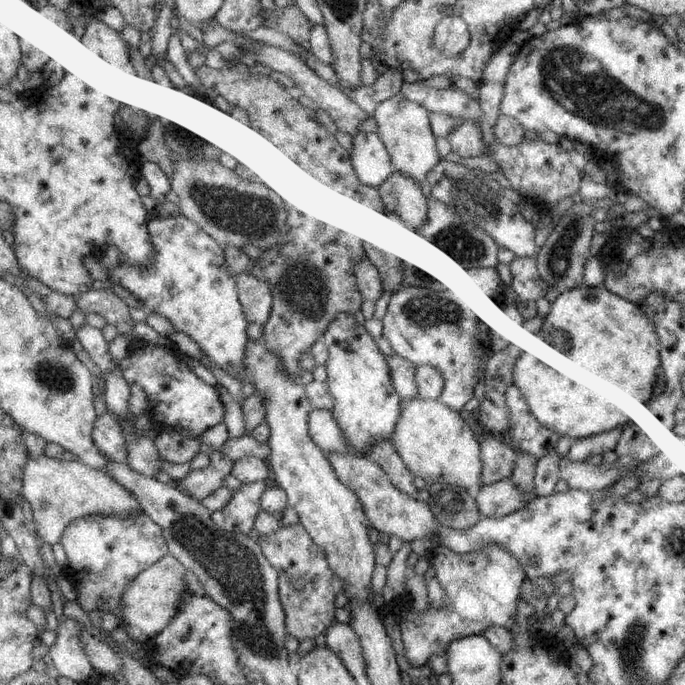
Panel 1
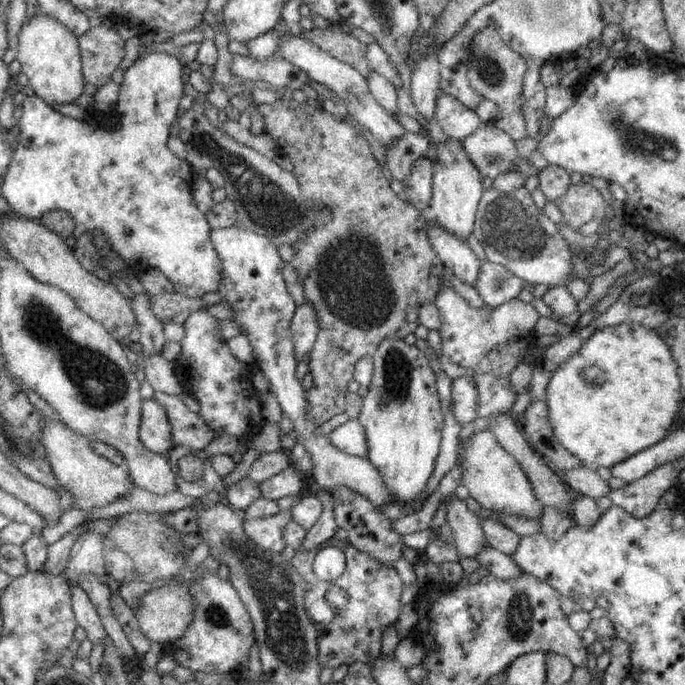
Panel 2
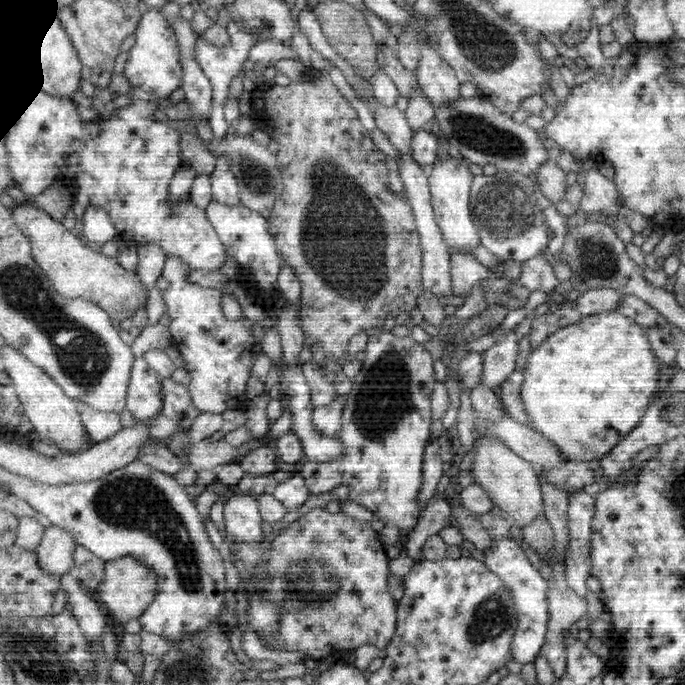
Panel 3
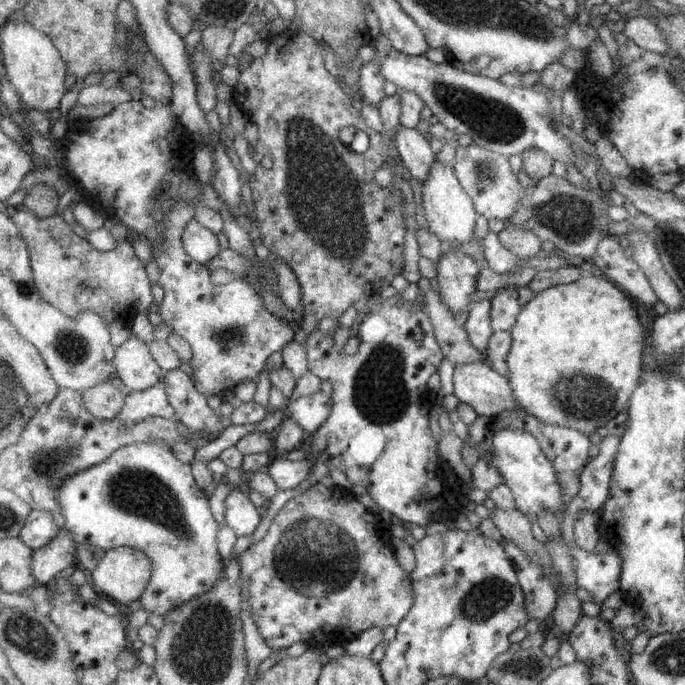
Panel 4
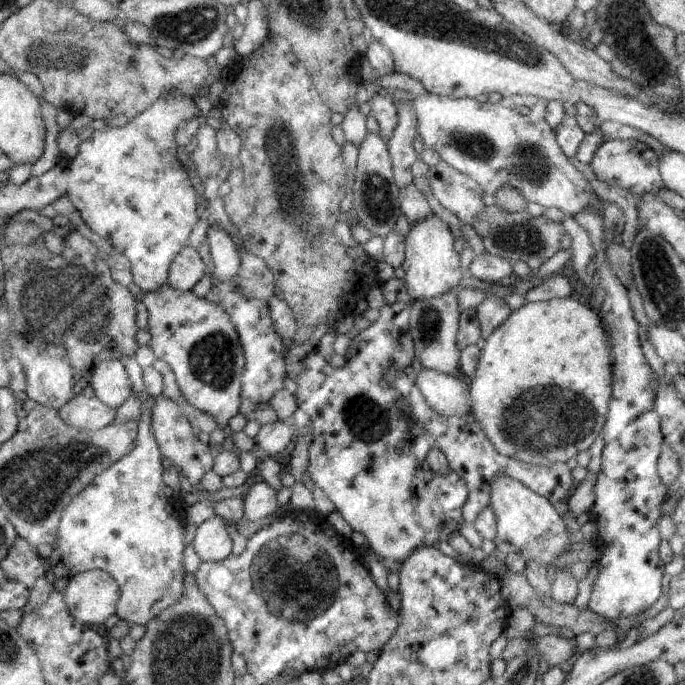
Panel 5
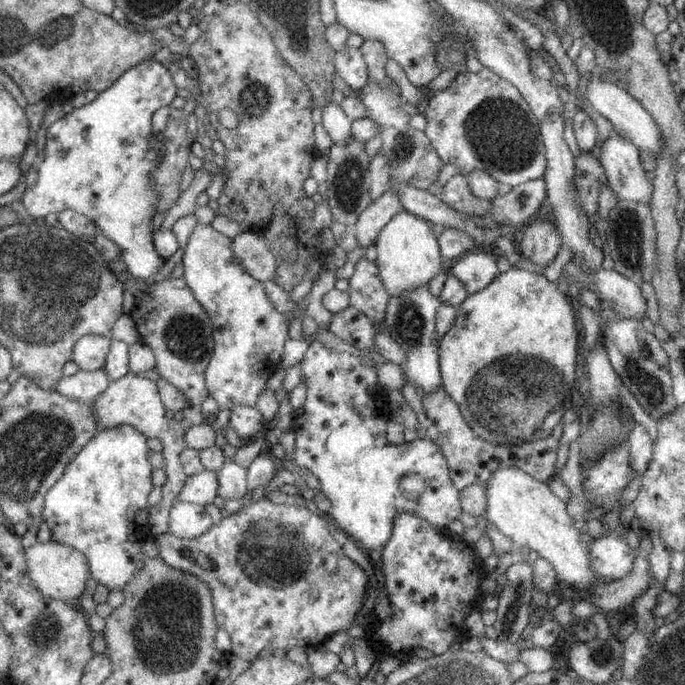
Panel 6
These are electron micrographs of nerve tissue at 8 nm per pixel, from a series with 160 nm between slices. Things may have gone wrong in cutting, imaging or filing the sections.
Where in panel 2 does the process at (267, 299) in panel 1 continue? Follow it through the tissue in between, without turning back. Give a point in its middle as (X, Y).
(304, 326)

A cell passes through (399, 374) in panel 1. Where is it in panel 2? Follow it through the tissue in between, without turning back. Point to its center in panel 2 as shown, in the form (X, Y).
(464, 397)

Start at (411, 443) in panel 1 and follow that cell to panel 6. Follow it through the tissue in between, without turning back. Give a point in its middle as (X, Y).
(525, 511)

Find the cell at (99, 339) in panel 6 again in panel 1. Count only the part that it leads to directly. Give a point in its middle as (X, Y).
(108, 436)

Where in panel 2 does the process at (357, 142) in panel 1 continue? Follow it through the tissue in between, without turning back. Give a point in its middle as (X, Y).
(417, 190)

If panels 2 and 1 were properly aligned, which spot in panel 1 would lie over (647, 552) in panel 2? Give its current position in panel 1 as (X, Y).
(606, 530)

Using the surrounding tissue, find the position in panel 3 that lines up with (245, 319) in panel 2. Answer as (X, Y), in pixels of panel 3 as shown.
(235, 296)

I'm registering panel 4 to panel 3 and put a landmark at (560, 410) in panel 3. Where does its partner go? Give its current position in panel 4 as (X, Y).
(555, 375)

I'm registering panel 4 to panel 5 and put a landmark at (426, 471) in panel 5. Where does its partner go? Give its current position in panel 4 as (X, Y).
(448, 449)

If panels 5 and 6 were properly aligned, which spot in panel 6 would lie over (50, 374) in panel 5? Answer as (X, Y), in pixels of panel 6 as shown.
(27, 353)

